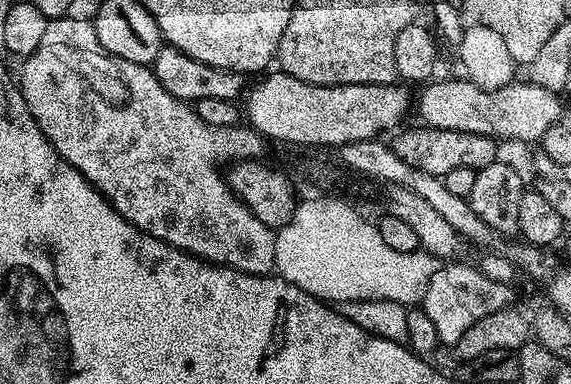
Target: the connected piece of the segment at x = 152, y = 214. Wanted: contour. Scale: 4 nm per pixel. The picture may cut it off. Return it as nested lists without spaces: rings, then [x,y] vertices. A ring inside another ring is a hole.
[[[67,16],[47,21],[44,40],[40,40],[40,48],[36,48],[36,52],[30,54],[29,58],[21,63],[22,95],[36,124],[44,132],[46,139],[54,145],[54,151],[58,153],[58,157],[70,164],[72,168],[76,168],[89,182],[97,186],[98,191],[110,202],[110,207],[120,216],[124,216],[124,220],[128,220],[136,229],[143,230],[146,234],[159,238],[162,242],[174,246],[177,250],[183,250],[186,254],[193,254],[195,258],[201,258],[203,262],[212,262],[215,266],[227,266],[245,274],[269,275],[274,270],[276,260],[275,231],[260,224],[260,220],[256,220],[256,216],[252,216],[250,209],[230,191],[223,170],[235,162],[261,159],[263,157],[262,145],[264,145],[262,135],[246,124],[239,124],[232,128],[212,128],[204,124],[204,120],[196,116],[191,103],[182,102],[176,96],[172,96],[172,92],[164,92],[164,86],[160,84],[160,80],[156,80],[150,66],[132,64],[132,60],[120,60],[112,56],[103,48],[100,40],[96,40],[93,21],[86,19],[85,22],[82,18],[74,17]]]

